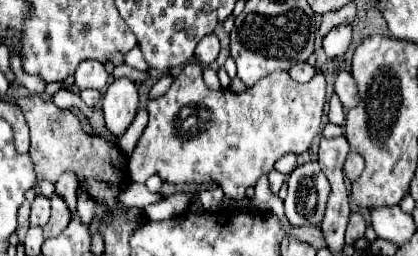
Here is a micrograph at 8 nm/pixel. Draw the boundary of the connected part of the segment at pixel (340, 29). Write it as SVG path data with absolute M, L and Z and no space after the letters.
M341 24L341 26L335 26L325 38L323 38L323 50L329 58L335 58L335 56L341 56L347 52L349 44L351 44L351 38L353 38L353 28L349 24Z

